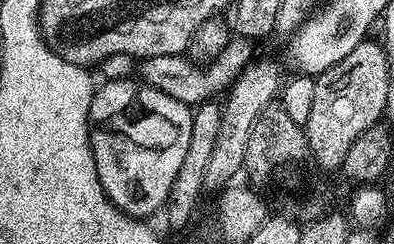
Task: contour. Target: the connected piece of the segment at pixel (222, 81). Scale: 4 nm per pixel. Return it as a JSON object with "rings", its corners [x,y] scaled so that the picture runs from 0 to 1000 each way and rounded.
{"rings":[[[619,160],[581,164],[574,209],[563,209],[553,242],[543,242],[520,275],[500,266],[495,250],[482,250],[475,230],[454,217],[371,234],[353,254],[350,316],[363,344],[411,373],[411,389],[431,389],[431,406],[452,406],[472,434],[495,439],[515,414],[541,410],[553,389],[548,381],[558,373],[563,381],[586,352],[596,316],[642,230],[640,201],[629,184],[637,180]]]}

